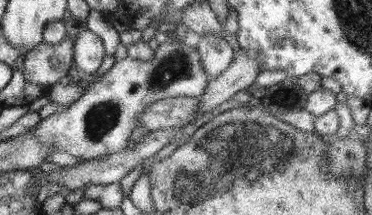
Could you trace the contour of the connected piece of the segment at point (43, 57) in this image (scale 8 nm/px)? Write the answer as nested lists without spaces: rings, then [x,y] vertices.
[[[67,35],[60,43],[40,42],[25,54],[22,75],[26,81],[46,88],[66,76],[74,76],[73,39]]]

